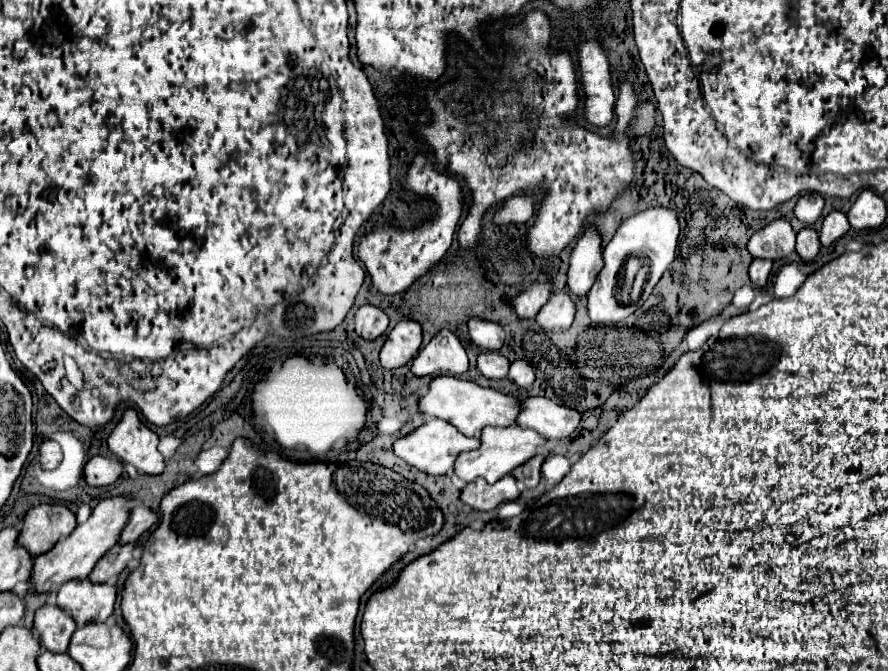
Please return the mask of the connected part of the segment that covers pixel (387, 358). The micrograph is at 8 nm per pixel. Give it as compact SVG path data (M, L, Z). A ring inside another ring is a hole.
M401 320L389 334L381 348L381 364L387 370L405 366L417 356L421 346L421 326L413 320Z

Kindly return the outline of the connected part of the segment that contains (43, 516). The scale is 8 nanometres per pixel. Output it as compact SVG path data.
M41 504L27 512L19 544L33 556L47 554L61 538L67 538L77 526L75 514L63 504Z

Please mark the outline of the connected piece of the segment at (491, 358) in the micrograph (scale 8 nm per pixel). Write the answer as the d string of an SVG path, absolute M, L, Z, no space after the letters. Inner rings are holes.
M483 352L477 356L477 368L487 378L507 378L509 360L497 352Z

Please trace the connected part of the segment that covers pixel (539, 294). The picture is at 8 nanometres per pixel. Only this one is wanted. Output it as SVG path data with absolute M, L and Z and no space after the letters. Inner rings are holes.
M535 282L525 292L521 292L513 300L513 306L519 318L533 318L541 310L541 306L549 300L551 290L553 290L551 282Z

